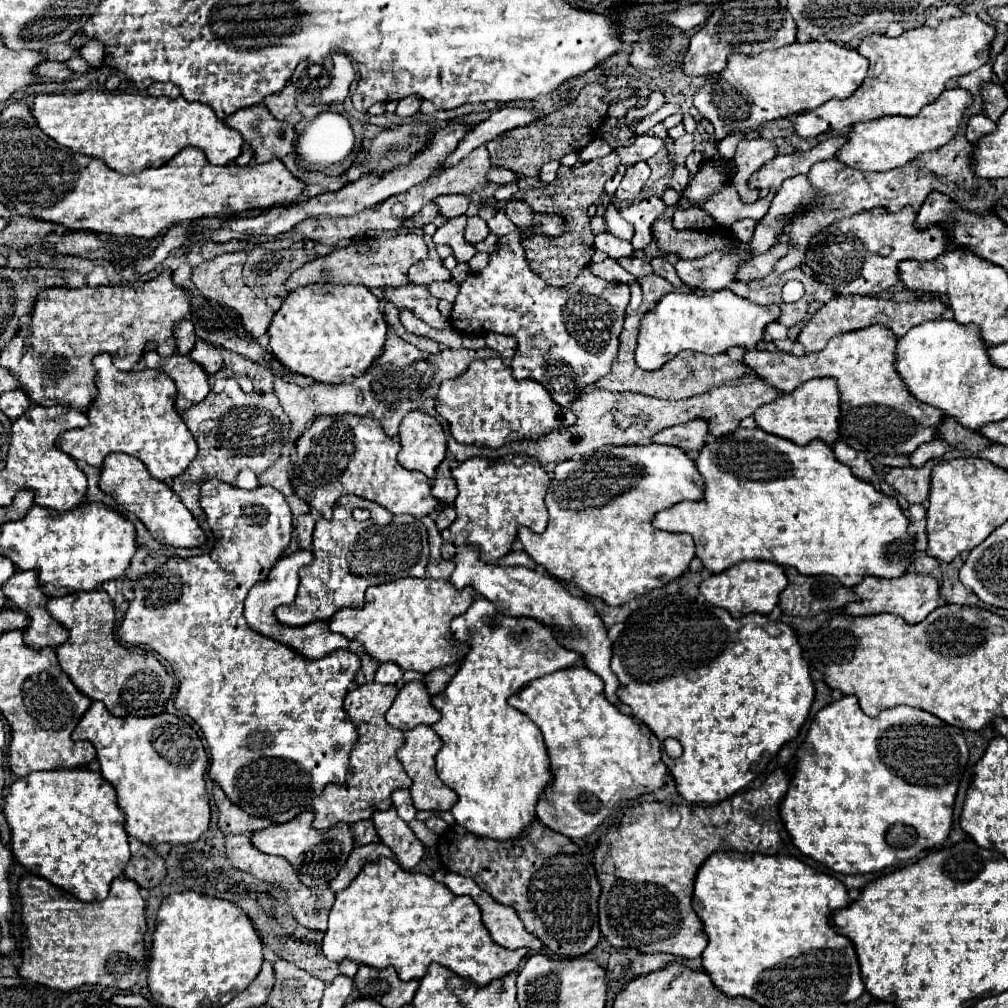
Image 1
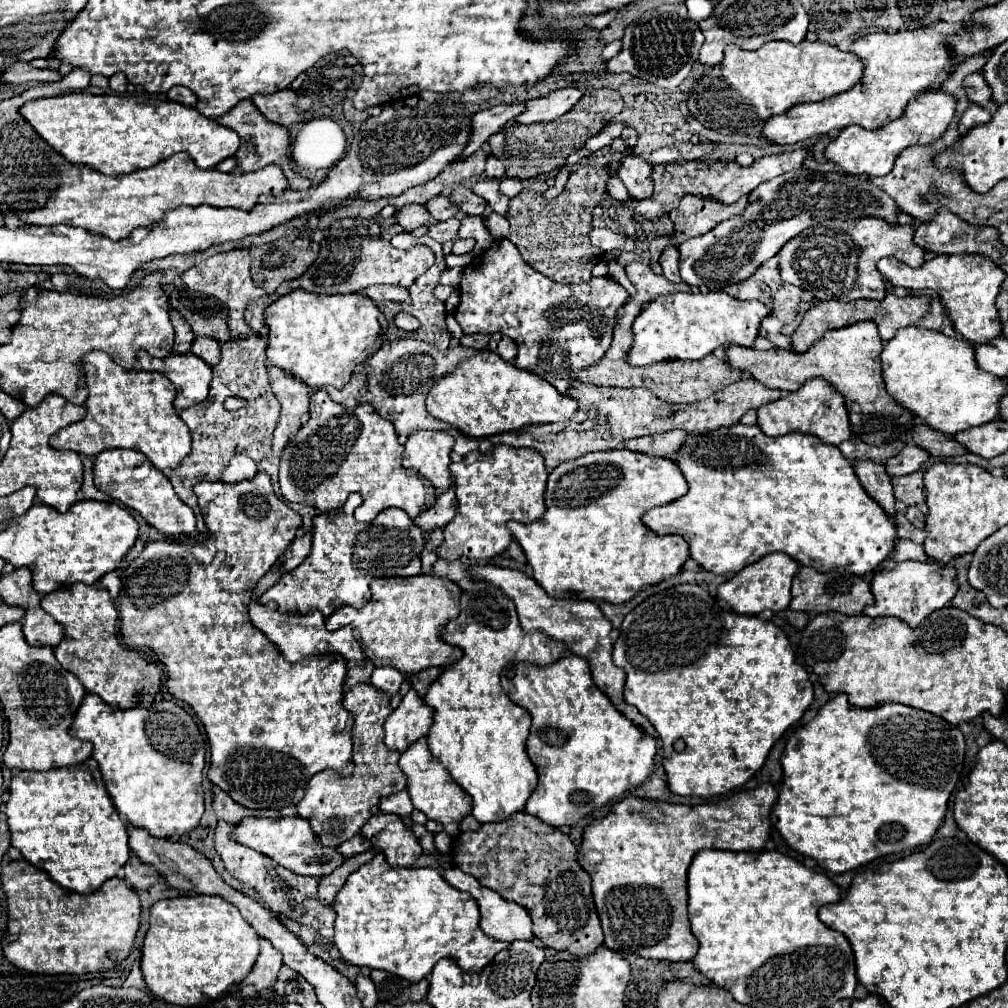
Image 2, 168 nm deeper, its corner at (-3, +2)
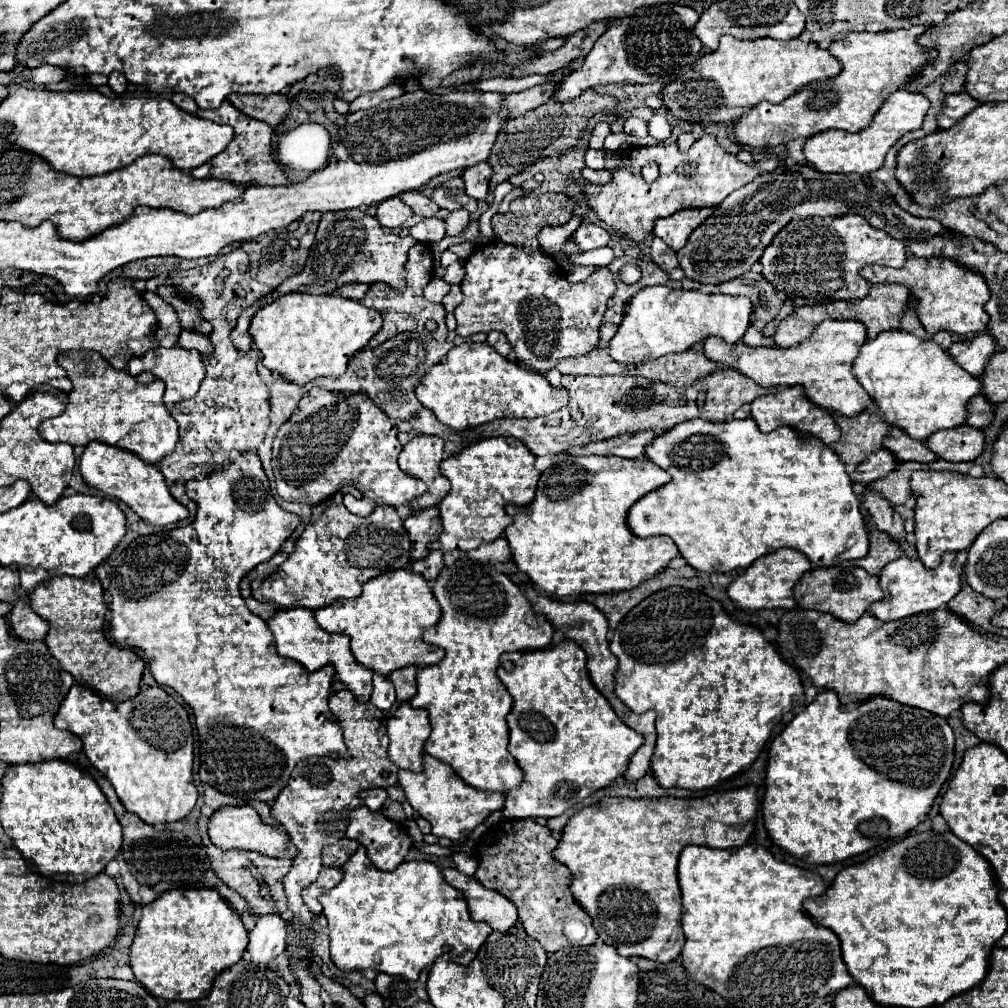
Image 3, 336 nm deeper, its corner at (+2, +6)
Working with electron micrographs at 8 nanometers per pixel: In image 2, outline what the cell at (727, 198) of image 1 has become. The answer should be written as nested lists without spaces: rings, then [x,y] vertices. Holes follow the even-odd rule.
[[[684,196],[680,204],[670,212],[670,220],[674,222],[674,244],[680,244],[688,238],[700,236],[712,230],[718,222],[728,220],[730,216],[740,216],[748,206],[748,198],[742,196],[734,204],[720,204],[718,200]]]

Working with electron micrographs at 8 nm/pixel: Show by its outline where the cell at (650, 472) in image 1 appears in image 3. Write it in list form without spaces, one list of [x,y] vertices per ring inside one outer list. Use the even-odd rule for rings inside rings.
[[[617,456],[563,458],[541,474],[537,494],[531,504],[505,506],[507,514],[513,518],[513,524],[509,524],[509,528],[505,530],[513,562],[531,578],[531,582],[539,590],[557,598],[565,598],[571,594],[621,592],[639,586],[641,582],[661,572],[679,552],[669,536],[637,538],[635,534],[631,534],[631,530],[627,528],[627,512],[639,498],[667,484],[669,480],[671,476],[649,460],[623,460]]]

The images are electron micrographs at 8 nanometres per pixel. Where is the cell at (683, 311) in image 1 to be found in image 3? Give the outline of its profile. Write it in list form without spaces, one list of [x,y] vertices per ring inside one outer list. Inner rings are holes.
[[[645,286],[629,300],[619,330],[611,338],[607,352],[617,362],[641,364],[651,358],[689,350],[707,336],[719,336],[725,342],[735,344],[749,328],[751,312],[751,300],[745,296],[703,294],[697,290],[669,286]]]

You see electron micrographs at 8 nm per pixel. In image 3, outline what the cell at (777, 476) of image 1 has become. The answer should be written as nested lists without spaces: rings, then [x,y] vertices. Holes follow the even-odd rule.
[[[753,418],[747,420],[727,420],[727,422],[707,422],[707,420],[685,420],[683,424],[675,424],[675,428],[669,428],[667,432],[663,432],[661,436],[657,436],[655,440],[651,440],[651,444],[645,448],[645,458],[651,460],[653,464],[657,464],[659,468],[663,468],[665,472],[671,474],[671,482],[667,482],[665,486],[649,492],[647,496],[643,496],[641,500],[637,500],[627,516],[627,524],[629,530],[635,532],[639,538],[647,538],[647,536],[655,536],[655,534],[665,534],[669,538],[673,538],[673,542],[679,548],[679,554],[687,560],[689,566],[693,566],[697,572],[731,572],[731,570],[745,570],[749,568],[757,558],[767,556],[769,552],[777,552],[781,548],[795,548],[799,552],[803,552],[809,562],[813,566],[833,566],[837,562],[845,562],[845,560],[859,560],[867,556],[869,550],[869,536],[865,530],[865,518],[861,512],[861,504],[855,496],[855,492],[851,490],[851,478],[845,472],[845,466],[841,464],[841,460],[835,456],[835,452],[821,444],[817,438],[799,438],[797,432],[793,428],[781,426],[769,434],[759,432],[757,424]]]

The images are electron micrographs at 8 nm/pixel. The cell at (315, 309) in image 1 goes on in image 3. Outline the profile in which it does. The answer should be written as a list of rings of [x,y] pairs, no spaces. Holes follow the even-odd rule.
[[[285,294],[259,308],[251,320],[249,334],[261,352],[261,362],[285,380],[305,386],[319,376],[343,376],[349,358],[367,346],[381,330],[381,314],[361,302],[343,296]]]

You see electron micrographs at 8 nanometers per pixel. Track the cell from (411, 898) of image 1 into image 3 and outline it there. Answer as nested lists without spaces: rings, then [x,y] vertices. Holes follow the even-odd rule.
[[[359,846],[357,852],[341,866],[343,880],[323,892],[319,902],[323,914],[329,920],[329,940],[331,940],[331,960],[339,970],[367,970],[373,968],[383,974],[403,976],[407,980],[417,980],[421,970],[431,966],[433,960],[443,954],[443,946],[449,946],[455,954],[455,962],[469,964],[473,954],[481,948],[485,938],[491,934],[491,928],[485,922],[473,922],[463,900],[463,894],[449,886],[439,868],[427,860],[403,862],[391,872],[377,870],[365,854],[365,848]]]

